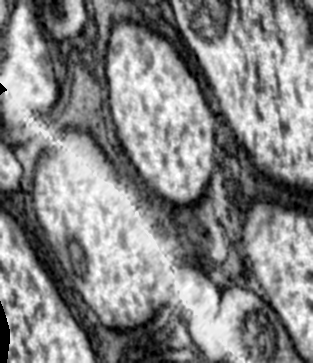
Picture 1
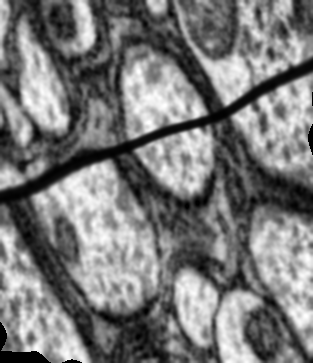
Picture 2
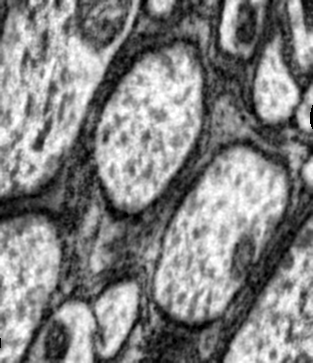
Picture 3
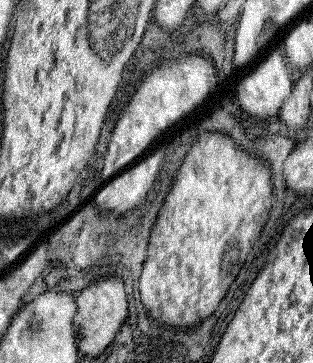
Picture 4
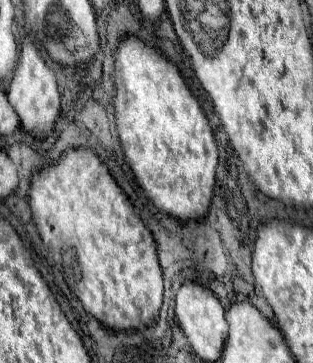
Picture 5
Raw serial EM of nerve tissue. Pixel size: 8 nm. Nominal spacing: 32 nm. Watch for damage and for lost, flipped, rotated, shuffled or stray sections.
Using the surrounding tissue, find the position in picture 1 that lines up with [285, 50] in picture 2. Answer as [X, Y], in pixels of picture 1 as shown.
[275, 27]

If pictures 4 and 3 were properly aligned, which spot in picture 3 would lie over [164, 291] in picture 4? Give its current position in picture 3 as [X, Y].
[175, 290]

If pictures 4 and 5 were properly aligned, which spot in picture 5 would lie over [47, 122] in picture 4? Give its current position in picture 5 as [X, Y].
[277, 106]

